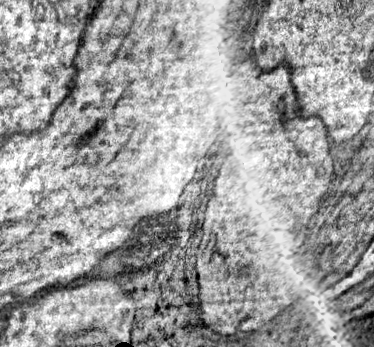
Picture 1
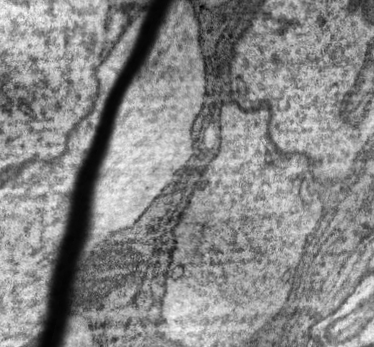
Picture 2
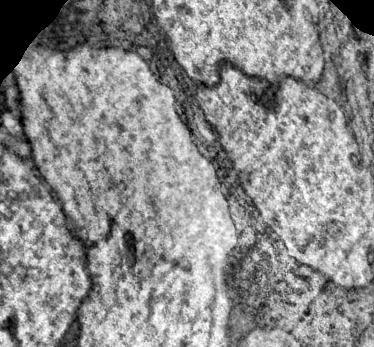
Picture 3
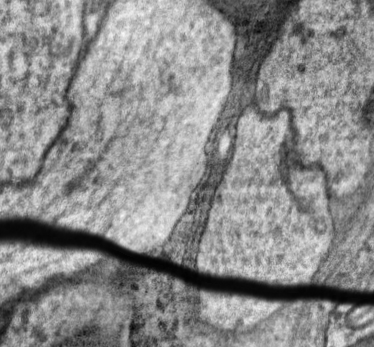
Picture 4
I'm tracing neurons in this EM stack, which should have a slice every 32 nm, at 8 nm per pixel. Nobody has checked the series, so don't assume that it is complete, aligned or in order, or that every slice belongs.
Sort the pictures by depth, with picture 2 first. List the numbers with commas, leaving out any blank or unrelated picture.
2, 4, 1, 3

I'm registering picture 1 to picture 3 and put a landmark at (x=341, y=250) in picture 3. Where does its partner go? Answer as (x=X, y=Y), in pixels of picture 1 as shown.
(x=233, y=290)

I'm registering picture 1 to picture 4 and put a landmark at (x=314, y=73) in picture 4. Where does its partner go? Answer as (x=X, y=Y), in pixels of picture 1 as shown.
(x=313, y=32)

